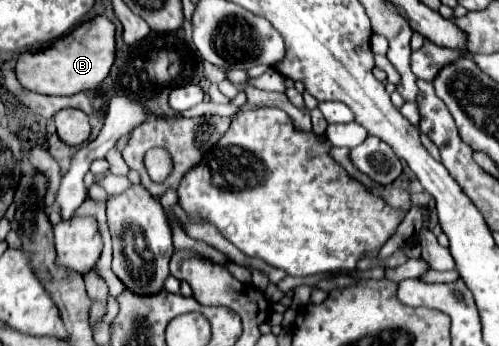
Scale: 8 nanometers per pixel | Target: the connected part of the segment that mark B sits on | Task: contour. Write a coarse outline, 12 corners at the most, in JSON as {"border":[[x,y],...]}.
{"border":[[97,16],[25,52],[17,80],[71,96],[97,88],[115,60],[115,24]]}

